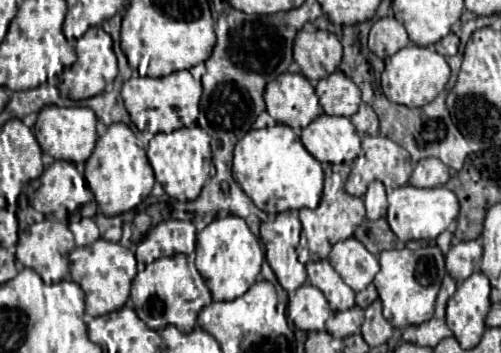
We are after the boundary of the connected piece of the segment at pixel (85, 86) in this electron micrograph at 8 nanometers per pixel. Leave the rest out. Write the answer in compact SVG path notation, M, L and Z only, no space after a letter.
M90 27L84 37L78 39L76 43L76 63L72 67L68 67L59 77L59 92L64 99L72 99L72 101L80 101L80 99L88 99L94 97L98 93L104 91L104 87L108 83L114 81L118 69L116 69L116 55L112 51L112 37L102 29L102 27Z

